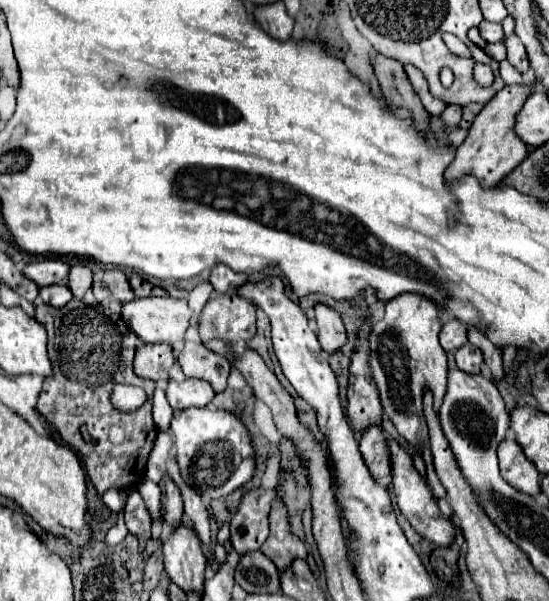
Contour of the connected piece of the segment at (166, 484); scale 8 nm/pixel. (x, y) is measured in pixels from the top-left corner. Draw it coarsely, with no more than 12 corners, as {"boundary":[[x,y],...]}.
{"boundary":[[163,476],[163,518],[179,526],[183,518],[181,492],[169,476]]}

